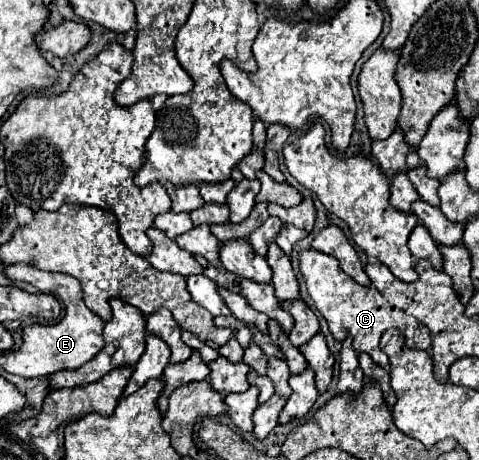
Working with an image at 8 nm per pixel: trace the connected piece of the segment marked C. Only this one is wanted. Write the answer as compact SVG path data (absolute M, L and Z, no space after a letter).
M307 249L307 251L301 251L299 269L305 277L307 291L313 299L315 307L319 309L319 313L327 319L333 337L337 341L345 341L351 335L357 341L357 343L353 343L353 349L357 353L371 355L371 359L377 365L381 365L381 367L389 365L387 355L379 349L379 339L387 329L399 329L401 333L405 333L405 341L415 343L415 349L429 349L431 347L431 335L423 323L419 323L415 317L407 315L405 311L391 307L375 287L367 289L367 287L355 283L339 267L335 257L325 255L325 253L317 253L315 249Z

